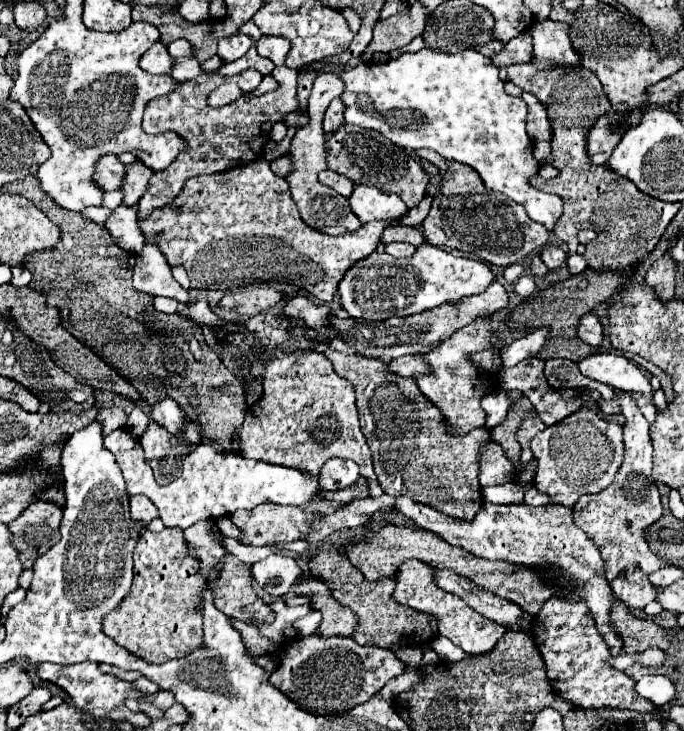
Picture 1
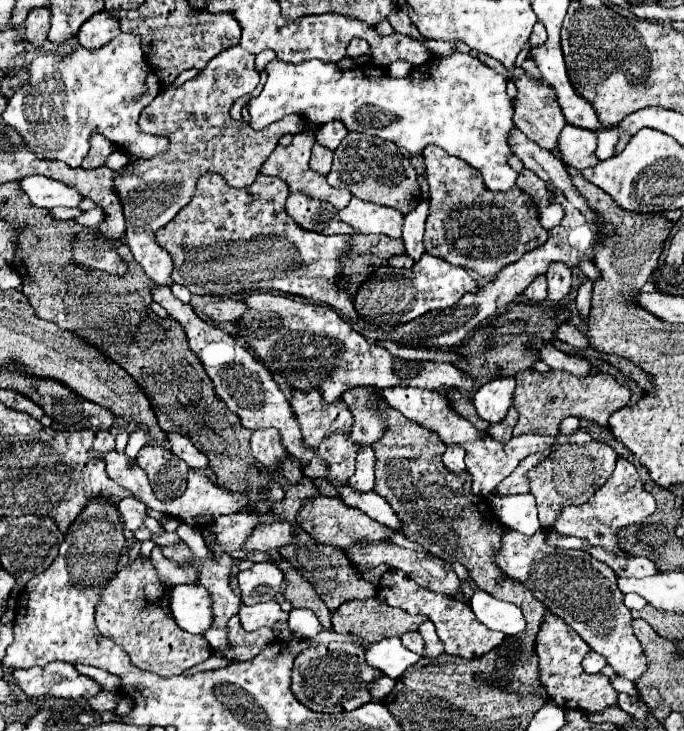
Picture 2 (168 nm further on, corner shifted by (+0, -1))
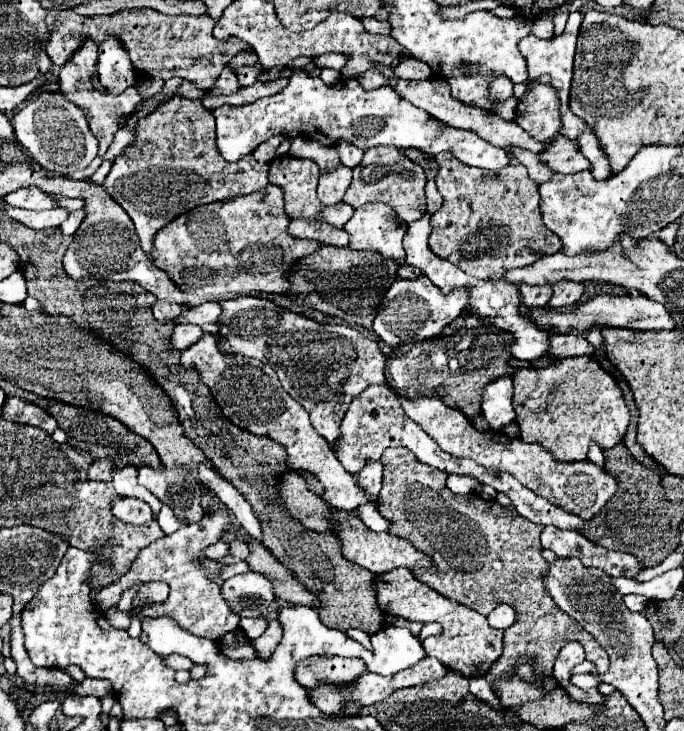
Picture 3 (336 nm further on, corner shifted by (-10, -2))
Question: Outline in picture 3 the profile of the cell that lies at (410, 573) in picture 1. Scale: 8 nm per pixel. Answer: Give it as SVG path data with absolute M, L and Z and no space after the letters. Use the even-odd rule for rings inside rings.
M392 569L390 573L382 573L374 577L376 587L376 603L378 607L388 613L408 621L418 623L440 623L442 633L427 637L422 645L426 655L436 657L442 665L452 671L462 673L464 677L478 677L486 675L494 661L502 655L502 631L488 625L488 619L478 611L462 607L460 603L436 593L428 585L414 579L410 569Z

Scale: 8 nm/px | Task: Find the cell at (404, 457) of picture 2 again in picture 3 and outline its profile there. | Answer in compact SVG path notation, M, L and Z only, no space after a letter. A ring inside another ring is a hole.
M386 449L386 453L382 453L382 465L384 465L384 485L380 491L380 497L376 501L378 511L382 517L386 517L392 523L390 533L396 537L402 537L406 541L410 541L420 553L426 553L426 557L432 559L432 567L426 569L412 569L414 577L418 581L422 581L424 585L432 587L434 591L438 591L440 595L468 607L474 609L482 615L488 615L494 607L498 607L500 603L508 603L510 607L514 607L516 611L516 619L514 625L506 629L506 645L504 645L504 653L498 659L498 663L494 663L486 675L488 683L492 685L492 689L496 691L500 703L508 709L514 705L522 705L526 701L536 701L538 697L544 697L548 689L558 687L558 683L554 679L540 679L538 683L542 685L528 685L520 679L512 679L512 681L504 681L502 687L494 685L494 681L498 677L504 677L506 671L514 669L514 665L520 663L520 655L532 655L538 663L538 671L542 671L544 675L552 675L552 667L554 667L554 659L560 653L562 645L566 641L578 641L584 651L586 651L586 659L592 661L598 669L598 673L606 673L608 669L608 655L604 653L604 649L598 645L598 641L586 633L582 629L582 625L578 625L578 621L574 621L568 613L562 613L556 605L554 599L550 597L550 593L546 593L542 579L546 577L550 563L542 557L542 545L540 545L540 533L542 533L542 525L536 525L532 521L526 521L524 517L520 517L516 511L504 511L504 507L496 501L484 501L480 499L476 493L470 495L454 495L448 491L446 487L446 473L438 471L430 465L420 463L408 449Z

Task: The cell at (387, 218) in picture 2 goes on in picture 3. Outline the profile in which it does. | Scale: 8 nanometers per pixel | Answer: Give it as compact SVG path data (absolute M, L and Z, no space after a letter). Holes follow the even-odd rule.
M366 203L354 209L354 215L344 229L350 235L350 249L376 251L382 257L404 265L402 237L406 235L406 223L398 219L394 209L386 203Z

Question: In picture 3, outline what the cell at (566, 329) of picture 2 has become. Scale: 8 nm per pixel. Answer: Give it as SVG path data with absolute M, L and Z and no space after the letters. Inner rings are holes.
M550 335L550 349L546 355L554 359L566 357L580 357L580 355L594 355L594 347L582 335Z

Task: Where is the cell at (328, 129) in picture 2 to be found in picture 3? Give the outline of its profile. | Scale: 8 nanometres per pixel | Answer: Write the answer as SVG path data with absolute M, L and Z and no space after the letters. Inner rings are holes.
M340 141L340 143L338 143L338 153L340 153L342 165L348 167L348 169L354 169L354 165L358 165L362 161L362 153L364 151L354 147L354 145L350 145L350 143L346 143L346 141Z

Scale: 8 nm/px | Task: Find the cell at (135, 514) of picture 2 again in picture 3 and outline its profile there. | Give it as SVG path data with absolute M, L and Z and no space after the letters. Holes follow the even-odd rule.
M116 497L112 503L112 511L114 517L132 525L144 525L154 519L150 505L136 497Z

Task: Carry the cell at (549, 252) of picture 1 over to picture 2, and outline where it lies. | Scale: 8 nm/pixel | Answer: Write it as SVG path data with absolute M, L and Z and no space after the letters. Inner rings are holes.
M556 262L550 264L546 270L546 278L548 278L548 300L562 300L572 286L572 272L568 266Z

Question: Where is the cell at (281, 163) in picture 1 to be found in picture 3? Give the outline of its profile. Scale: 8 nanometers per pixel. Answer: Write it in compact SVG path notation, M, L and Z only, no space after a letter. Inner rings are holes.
M280 155L270 163L270 183L280 187L284 191L284 211L290 219L306 219L306 221L326 221L328 225L334 227L344 227L346 221L352 217L354 209L346 203L336 203L336 205L324 205L316 197L316 185L318 185L320 169L314 165L310 159L290 157L290 155Z

